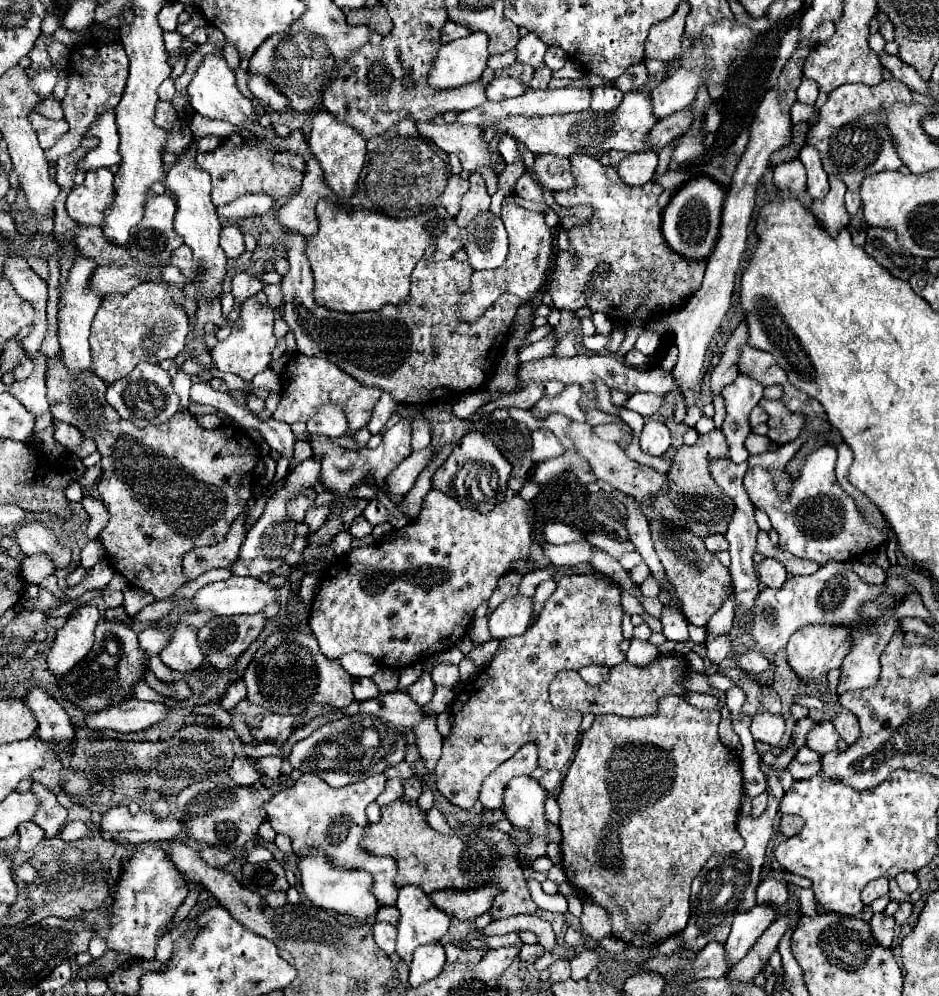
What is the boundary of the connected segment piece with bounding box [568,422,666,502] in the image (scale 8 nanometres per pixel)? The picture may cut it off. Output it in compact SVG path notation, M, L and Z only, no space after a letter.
M572 422L568 430L570 430L570 436L574 438L576 450L590 462L594 476L606 480L608 484L612 484L612 488L618 488L620 492L626 492L626 494L634 496L636 500L640 500L640 502L646 502L652 494L656 494L658 490L666 488L666 476L664 476L664 474L656 472L652 466L638 464L638 462L630 460L618 444L600 440L596 434L592 434L590 424L578 424L578 422Z

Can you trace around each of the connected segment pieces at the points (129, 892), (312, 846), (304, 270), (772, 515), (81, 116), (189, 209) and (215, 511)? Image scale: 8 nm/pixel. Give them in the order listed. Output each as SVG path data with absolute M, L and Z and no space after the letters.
M152 846L152 852L138 852L130 858L126 872L118 884L114 904L110 906L112 930L106 940L108 948L130 954L132 958L152 960L160 932L172 920L176 908L184 902L188 894L182 874L166 858L164 850Z
M302 774L292 786L282 788L272 800L268 800L268 804L264 804L264 814L276 834L284 834L292 840L294 854L308 854L310 850L316 850L324 852L324 856L328 854L332 864L338 868L364 868L366 872L372 872L372 894L382 906L394 906L398 898L398 890L394 886L396 862L392 858L368 854L360 848L360 838L368 824L364 810L384 790L384 782L386 776L380 774L344 788L332 788L314 774Z
M284 230L280 244L288 252L288 272L282 276L284 320L296 336L298 352L306 356L326 356L362 384L390 392L400 404L418 406L448 394L482 388L488 370L492 370L492 361L495 365L500 354L496 348L504 342L508 330L510 332L510 324L522 304L518 296L502 294L496 304L484 312L482 320L464 322L458 312L462 296L470 292L472 266L454 258L438 262L432 256L434 250L426 250L412 272L408 300L396 306L388 304L376 312L334 312L314 302L314 278L306 258L306 236L296 230Z
M832 442L812 450L804 456L804 464L798 470L798 476L792 476L790 492L784 498L776 492L770 468L754 466L744 476L744 488L748 496L756 508L768 514L772 528L780 536L780 548L798 558L814 560L820 566L824 566L828 560L846 562L848 556L856 558L854 554L876 550L888 538L884 532L876 530L876 526L868 524L862 514L858 514L854 500L840 488L838 482L834 482L834 466L836 448Z
M86 42L86 44L76 44L70 50L68 56L68 88L66 96L60 102L64 110L64 120L68 122L70 130L66 136L62 136L50 150L46 150L48 160L56 160L60 156L72 154L78 146L88 128L94 124L98 114L116 108L116 104L122 98L122 92L126 88L126 78L128 78L128 58L120 42Z
M178 124L176 128L172 128L164 152L176 154L178 162L168 170L166 186L176 196L176 202L178 202L174 228L184 238L184 244L192 248L196 260L200 260L204 264L202 266L204 268L202 276L196 280L198 294L208 298L208 300L212 300L212 298L218 298L220 284L222 284L222 280L226 276L226 254L220 248L220 228L222 228L222 224L220 224L220 220L216 216L216 206L210 200L210 176L208 176L208 172L198 168L196 160L190 158L188 152L186 152L190 142L192 142L192 134L190 134L186 124Z
M48 360L48 402L56 420L74 424L84 436L94 438L102 454L102 476L98 492L106 506L110 520L98 534L110 564L128 578L136 588L142 588L162 600L174 594L184 582L182 556L198 546L212 546L224 540L230 524L242 514L248 498L252 496L254 466L258 462L258 446L236 426L218 426L214 430L200 428L192 414L178 412L170 422L138 428L128 420L120 420L116 410L106 402L106 384L92 372L70 374L62 360Z

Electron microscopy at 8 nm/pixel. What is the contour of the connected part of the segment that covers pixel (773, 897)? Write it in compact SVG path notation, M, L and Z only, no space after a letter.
M766 878L758 886L758 904L772 905L775 908L781 907L789 896L786 882L776 878Z

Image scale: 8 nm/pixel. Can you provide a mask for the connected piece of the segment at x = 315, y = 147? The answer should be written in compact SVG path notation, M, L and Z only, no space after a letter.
M318 112L312 120L312 132L308 138L308 148L310 148L312 156L320 162L322 172L324 172L324 182L338 196L338 202L348 204L352 194L354 194L354 186L358 182L362 166L364 166L366 140L358 132L354 132L354 128L338 122L328 112Z

